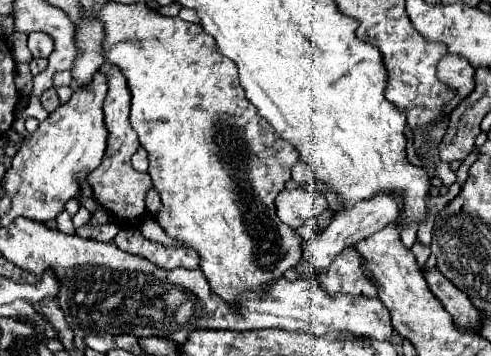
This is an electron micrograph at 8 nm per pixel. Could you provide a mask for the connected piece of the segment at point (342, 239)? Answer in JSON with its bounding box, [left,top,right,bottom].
[297,194,399,272]

